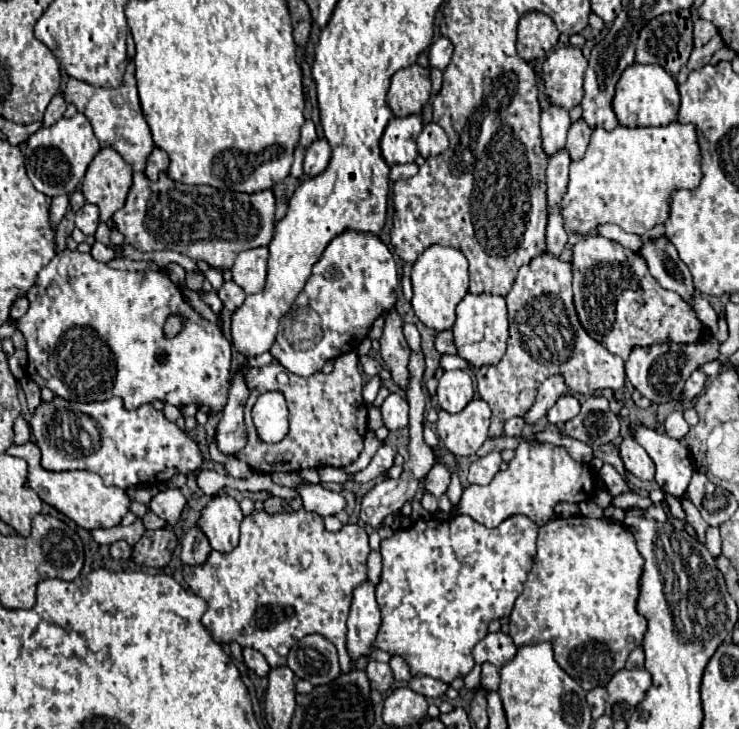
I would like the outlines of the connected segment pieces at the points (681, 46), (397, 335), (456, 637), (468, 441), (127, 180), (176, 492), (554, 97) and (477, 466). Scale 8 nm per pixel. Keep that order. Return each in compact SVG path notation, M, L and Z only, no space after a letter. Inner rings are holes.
M677 10L669 14L661 14L653 18L637 38L637 62L641 64L659 64L669 74L677 74L681 66L687 64L689 54L693 50L693 22L689 10Z
M397 308L387 310L385 314L385 328L383 328L383 336L381 336L381 356L385 360L385 364L391 370L393 380L401 386L407 388L407 380L409 380L409 372L407 372L407 362L409 362L409 346L405 342L403 336L403 316L399 314Z
M455 516L449 520L413 522L405 530L397 530L391 538L381 542L383 574L377 586L377 602L381 608L381 628L373 648L389 654L399 654L411 666L413 676L431 676L445 684L463 678L475 666L471 650L487 636L487 626L493 620L509 616L523 582L535 558L537 524L525 516L511 516L497 528L487 528L469 516Z
M481 398L471 400L461 412L457 414L449 414L445 410L439 410L439 420L437 420L437 434L439 440L445 444L445 448L453 454L453 456L473 456L483 442L487 440L487 430L489 430L489 418L491 418L491 410L487 406L487 402L483 402Z
M103 148L95 160L89 164L87 168L87 174L83 178L83 194L85 194L85 200L89 204L95 204L99 206L100 210L100 224L94 235L95 240L101 242L115 251L119 250L120 246L112 246L110 242L110 229L107 227L107 220L125 204L125 198L131 190L131 184L133 184L133 170L131 166L117 154L117 150L113 148Z
M167 488L149 502L149 510L153 510L167 524L175 524L185 508L185 502L187 500L179 488Z
M561 46L551 50L543 62L543 82L547 98L567 110L581 104L581 98L585 94L585 66L587 58L577 46Z
M491 452L483 458L479 458L477 462L471 464L469 468L469 484L489 484L493 480L493 476L499 472L499 464L501 464L501 454L499 452Z

